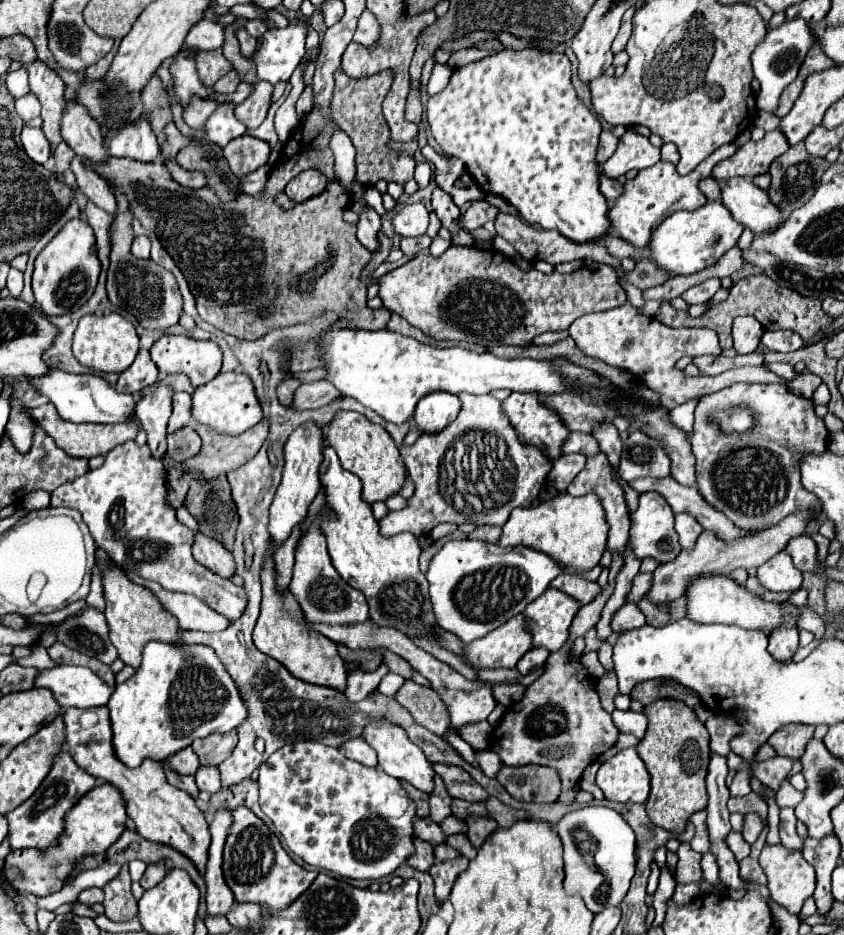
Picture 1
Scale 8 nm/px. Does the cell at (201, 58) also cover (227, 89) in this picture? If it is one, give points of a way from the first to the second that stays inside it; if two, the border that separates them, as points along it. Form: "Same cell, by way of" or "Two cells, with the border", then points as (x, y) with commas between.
Two cells, with the border (212, 88), (215, 86), (215, 83), (219, 82), (219, 79), (222, 79), (225, 75), (228, 75), (228, 72), (234, 70)

